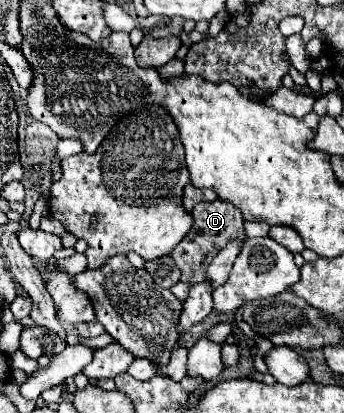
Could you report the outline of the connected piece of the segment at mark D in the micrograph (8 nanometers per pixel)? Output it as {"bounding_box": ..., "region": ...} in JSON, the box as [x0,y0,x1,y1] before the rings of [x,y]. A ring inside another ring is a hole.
{"bounding_box":[171,199,245,283],"region":[[[215,199],[215,201],[201,201],[193,207],[193,217],[195,223],[189,229],[189,233],[185,235],[185,239],[181,239],[181,243],[177,243],[177,247],[173,249],[171,257],[177,263],[177,267],[181,269],[181,281],[187,283],[203,283],[205,281],[205,271],[207,265],[211,263],[211,259],[217,255],[217,251],[221,251],[221,247],[225,247],[225,243],[229,239],[243,239],[245,231],[243,231],[243,215],[241,211],[223,199]]]}

